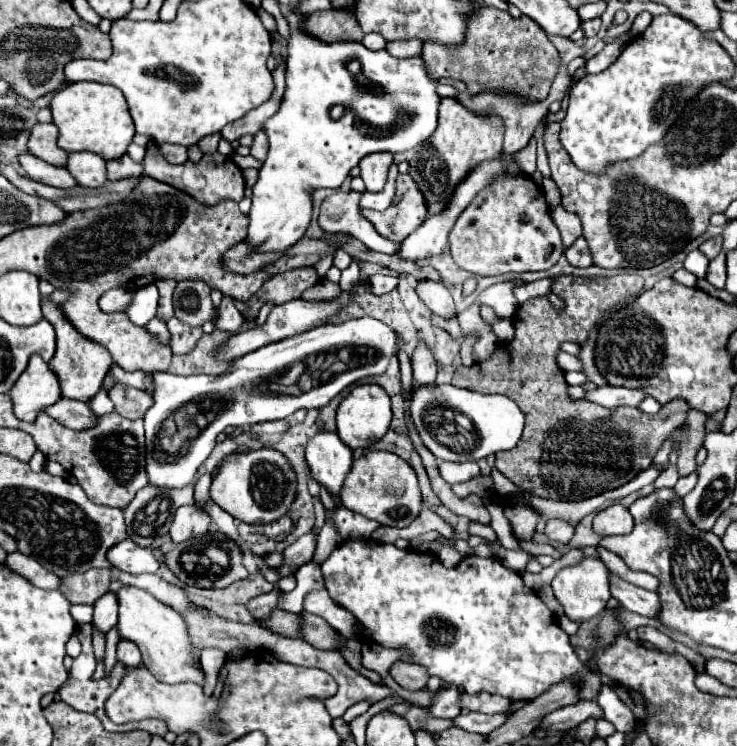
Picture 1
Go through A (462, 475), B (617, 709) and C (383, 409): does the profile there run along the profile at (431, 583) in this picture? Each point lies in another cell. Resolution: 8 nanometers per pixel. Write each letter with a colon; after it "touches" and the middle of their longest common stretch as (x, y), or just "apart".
A: apart
B: touches (598, 690)
C: apart

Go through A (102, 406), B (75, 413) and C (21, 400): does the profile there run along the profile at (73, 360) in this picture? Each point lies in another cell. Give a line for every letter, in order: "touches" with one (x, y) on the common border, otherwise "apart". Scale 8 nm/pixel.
A: touches (93, 395)
B: touches (74, 399)
C: touches (57, 378)

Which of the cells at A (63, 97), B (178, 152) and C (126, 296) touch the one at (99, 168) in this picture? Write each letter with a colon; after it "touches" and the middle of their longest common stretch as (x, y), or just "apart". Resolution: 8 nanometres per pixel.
A: touches (91, 152)
B: apart
C: apart

